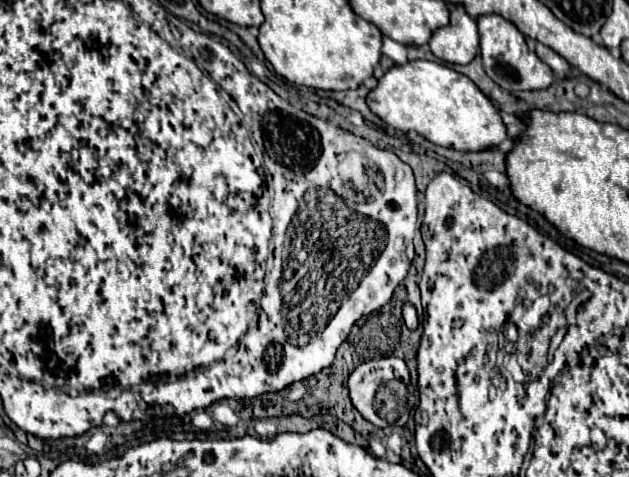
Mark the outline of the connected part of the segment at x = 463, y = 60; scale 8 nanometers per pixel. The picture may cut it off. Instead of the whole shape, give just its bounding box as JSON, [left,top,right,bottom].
[430,9,478,65]

